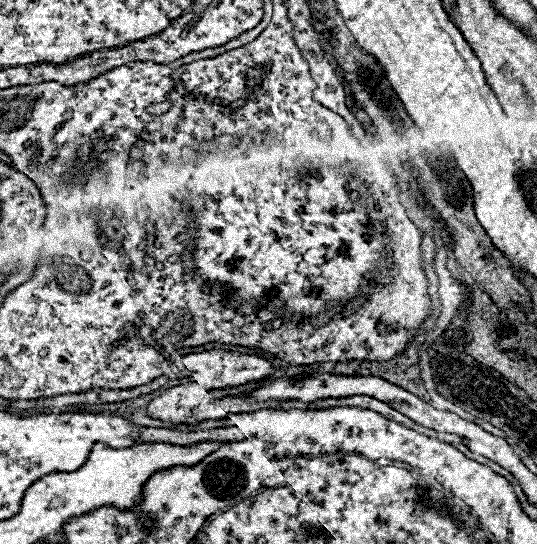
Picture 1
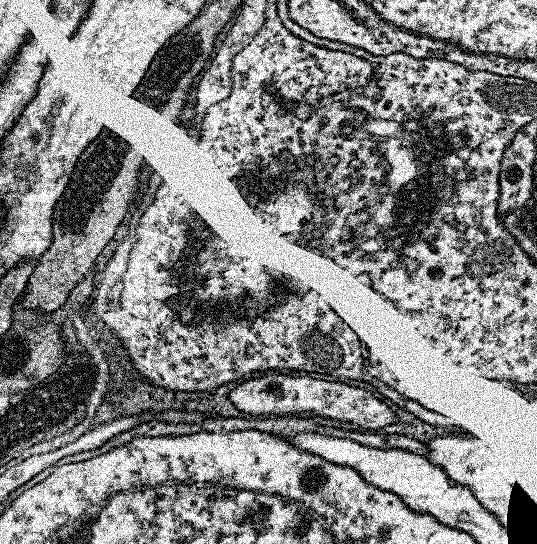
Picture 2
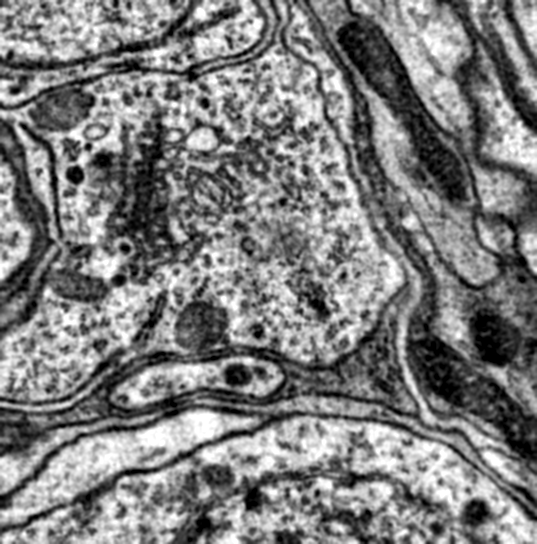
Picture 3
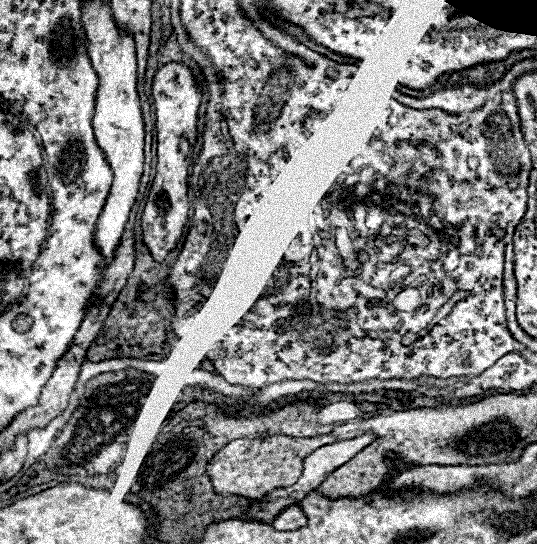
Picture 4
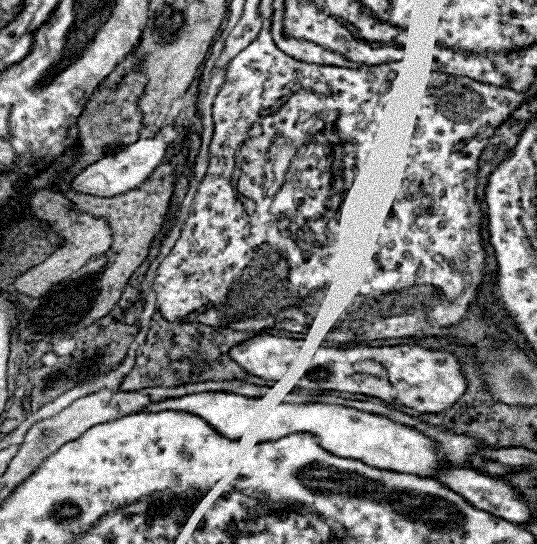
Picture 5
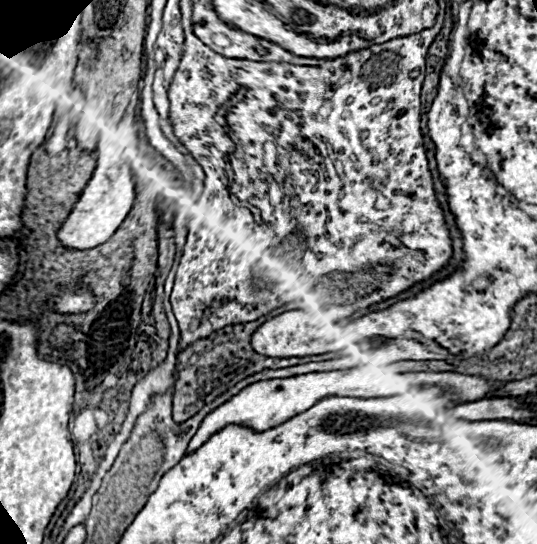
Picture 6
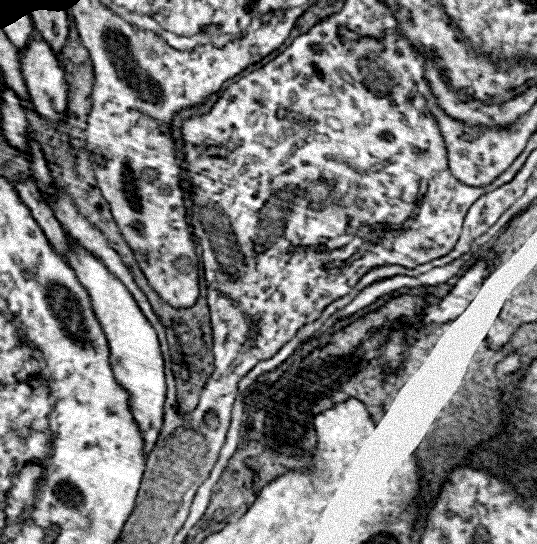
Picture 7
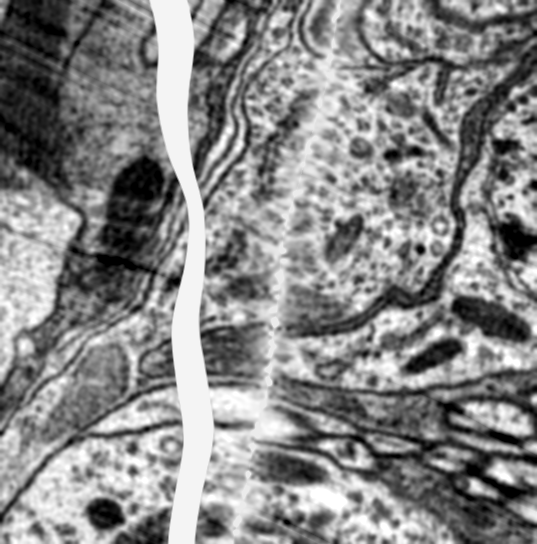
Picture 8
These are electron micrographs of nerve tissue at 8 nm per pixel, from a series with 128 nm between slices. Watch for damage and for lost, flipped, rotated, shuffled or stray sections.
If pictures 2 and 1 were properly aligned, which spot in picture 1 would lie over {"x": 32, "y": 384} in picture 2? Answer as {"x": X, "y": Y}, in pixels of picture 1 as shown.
{"x": 480, "y": 357}

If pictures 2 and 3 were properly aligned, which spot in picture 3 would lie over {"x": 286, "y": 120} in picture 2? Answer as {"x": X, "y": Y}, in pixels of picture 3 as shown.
{"x": 272, "y": 135}

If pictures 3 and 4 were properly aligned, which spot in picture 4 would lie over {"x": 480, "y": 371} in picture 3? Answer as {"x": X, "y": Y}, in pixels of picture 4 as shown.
{"x": 110, "y": 445}

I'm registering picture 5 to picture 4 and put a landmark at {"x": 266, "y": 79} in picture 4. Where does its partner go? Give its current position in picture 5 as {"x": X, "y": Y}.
{"x": 461, "y": 308}

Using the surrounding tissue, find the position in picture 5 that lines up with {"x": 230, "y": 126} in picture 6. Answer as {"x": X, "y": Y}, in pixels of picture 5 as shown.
{"x": 261, "y": 121}

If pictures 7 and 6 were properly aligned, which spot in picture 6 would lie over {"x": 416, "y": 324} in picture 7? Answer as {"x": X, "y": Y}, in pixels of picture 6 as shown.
{"x": 111, "y": 167}

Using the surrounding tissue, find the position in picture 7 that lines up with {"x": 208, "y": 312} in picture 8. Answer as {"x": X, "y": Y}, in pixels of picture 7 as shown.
{"x": 227, "y": 346}

